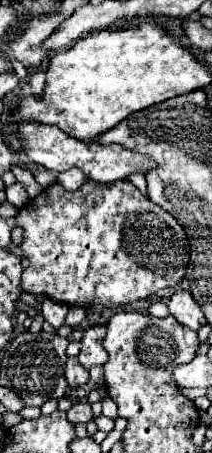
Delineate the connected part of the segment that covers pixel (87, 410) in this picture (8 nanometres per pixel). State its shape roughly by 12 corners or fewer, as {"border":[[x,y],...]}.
{"border":[[79,401],[67,411],[71,423],[89,423],[91,405]]}

